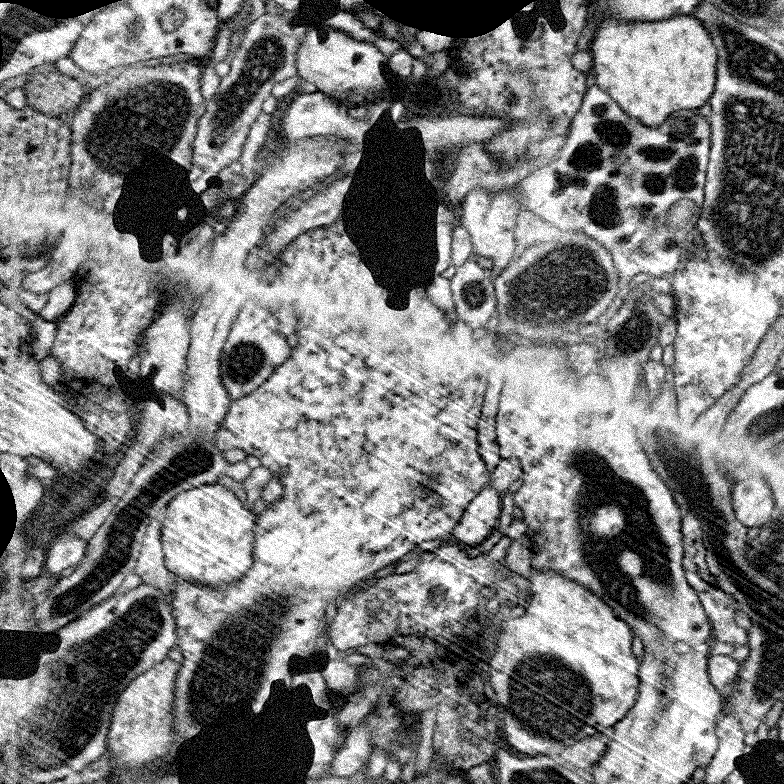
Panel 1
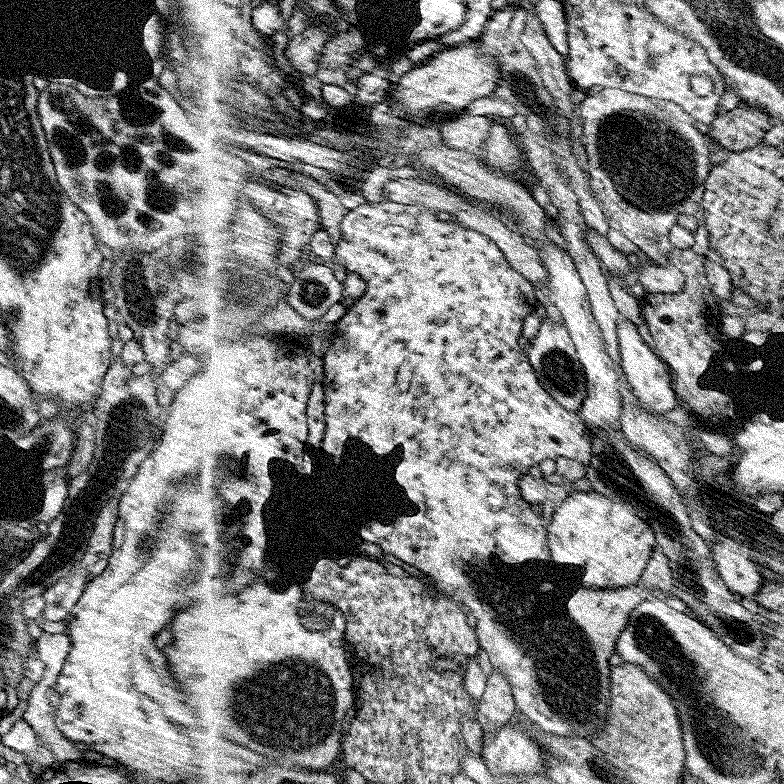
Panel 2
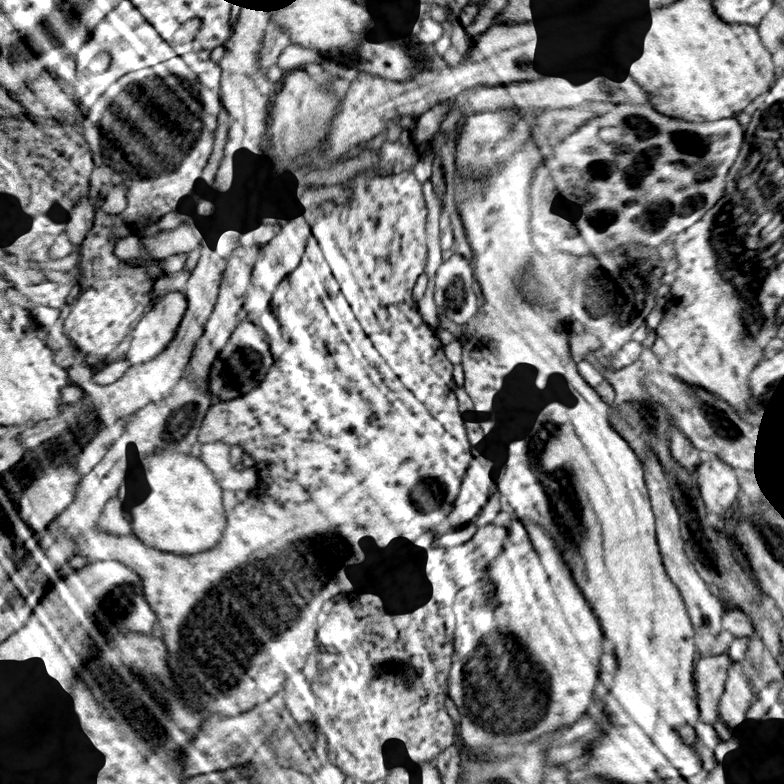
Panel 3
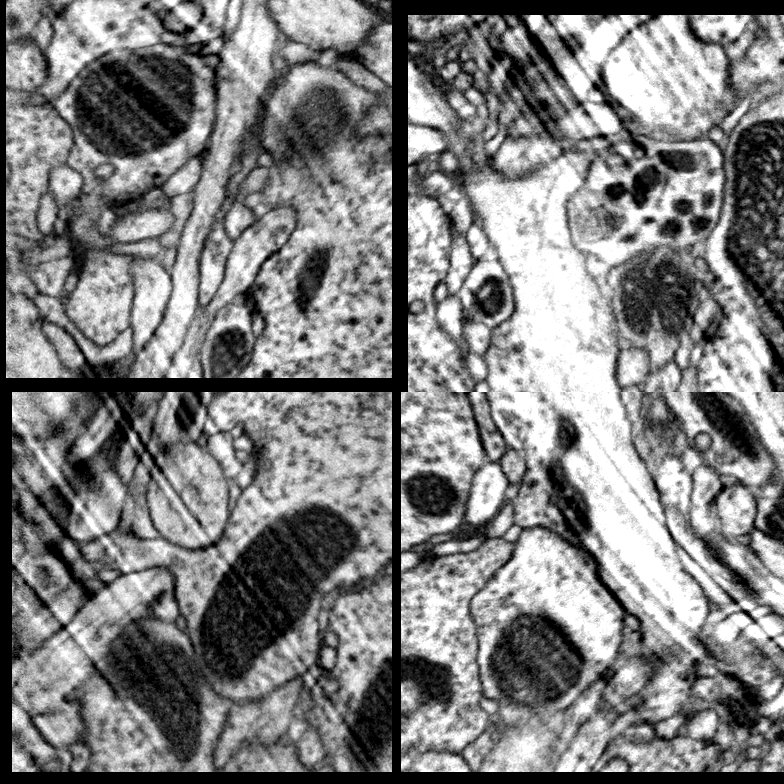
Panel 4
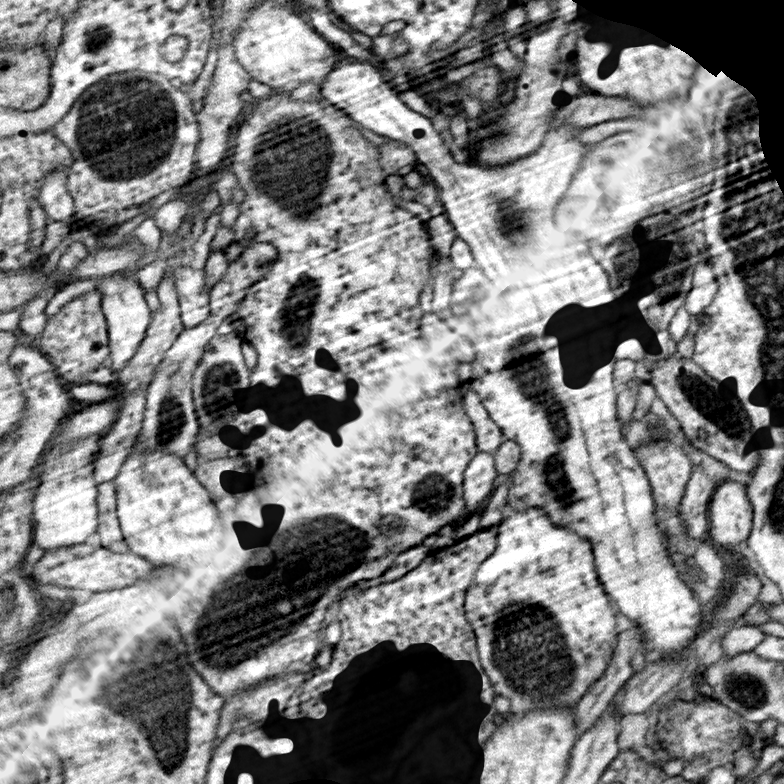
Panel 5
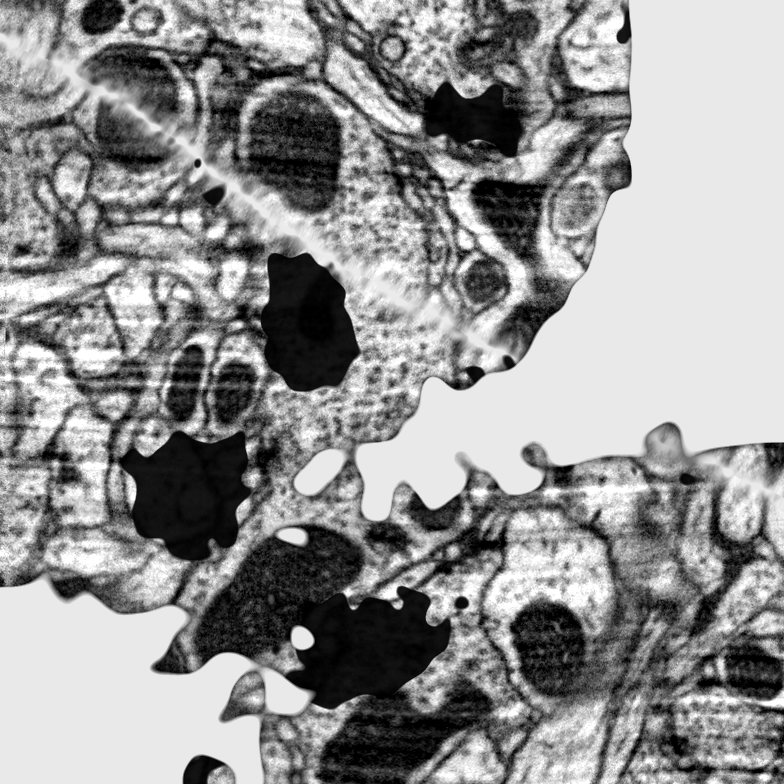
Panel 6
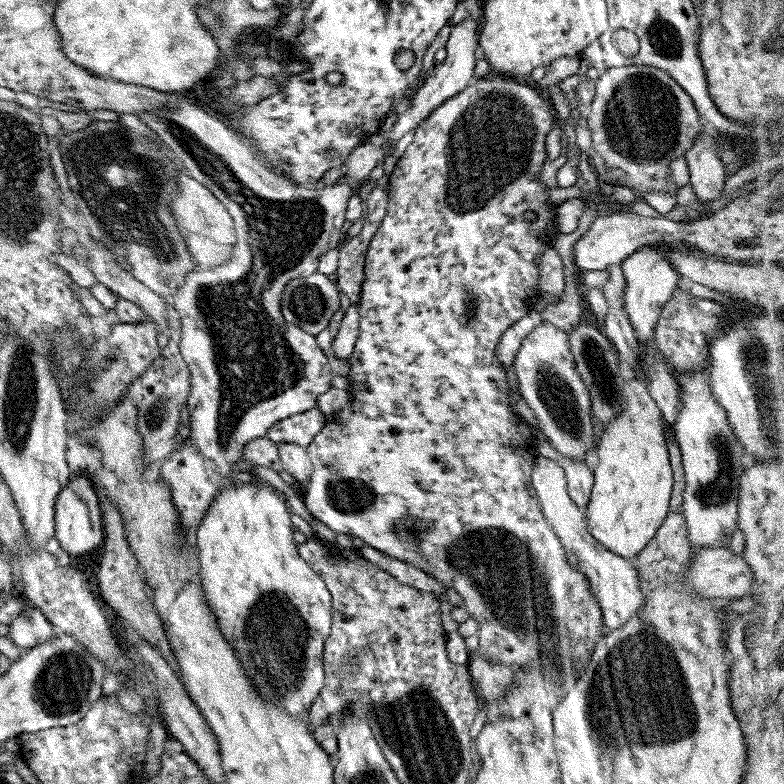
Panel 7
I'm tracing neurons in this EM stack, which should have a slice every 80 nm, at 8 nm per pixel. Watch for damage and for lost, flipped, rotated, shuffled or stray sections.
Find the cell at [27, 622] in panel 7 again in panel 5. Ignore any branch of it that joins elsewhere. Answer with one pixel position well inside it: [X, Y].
[743, 638]

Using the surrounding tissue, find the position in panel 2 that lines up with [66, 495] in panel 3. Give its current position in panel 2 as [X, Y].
[712, 554]

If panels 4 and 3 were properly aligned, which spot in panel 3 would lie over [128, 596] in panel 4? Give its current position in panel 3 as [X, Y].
[87, 591]

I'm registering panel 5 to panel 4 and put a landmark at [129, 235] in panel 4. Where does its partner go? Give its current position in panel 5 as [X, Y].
[114, 266]

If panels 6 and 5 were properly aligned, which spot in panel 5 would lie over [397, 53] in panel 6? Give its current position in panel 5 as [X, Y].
[402, 55]

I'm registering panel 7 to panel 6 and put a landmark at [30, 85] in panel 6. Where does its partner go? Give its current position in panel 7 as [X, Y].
[744, 101]

